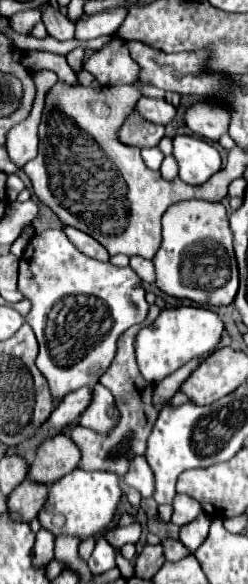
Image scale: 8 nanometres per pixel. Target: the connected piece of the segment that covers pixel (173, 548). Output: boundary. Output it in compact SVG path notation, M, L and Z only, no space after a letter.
M165 539L163 547L165 547L167 561L179 561L191 553L189 549L185 549L185 545L181 545L181 541L173 541L173 539Z

